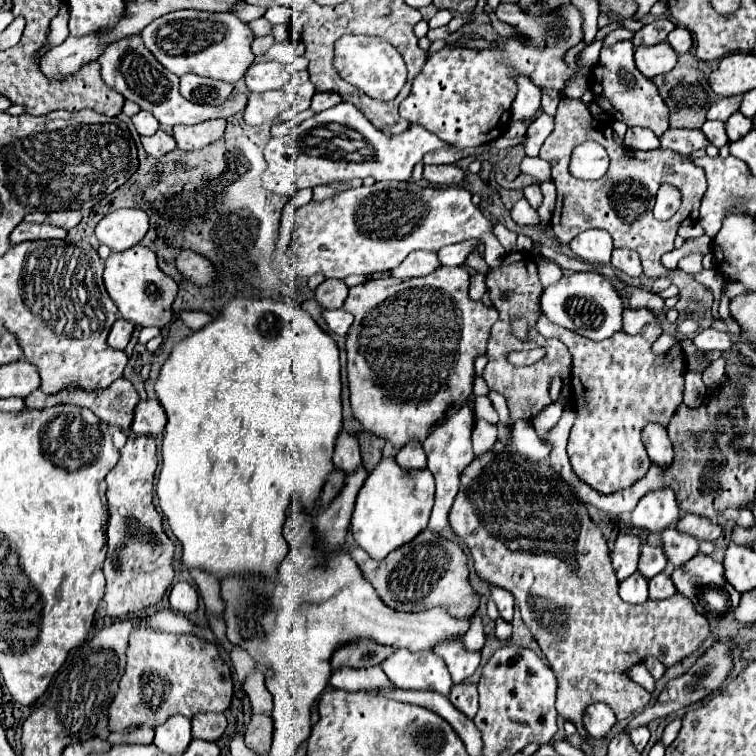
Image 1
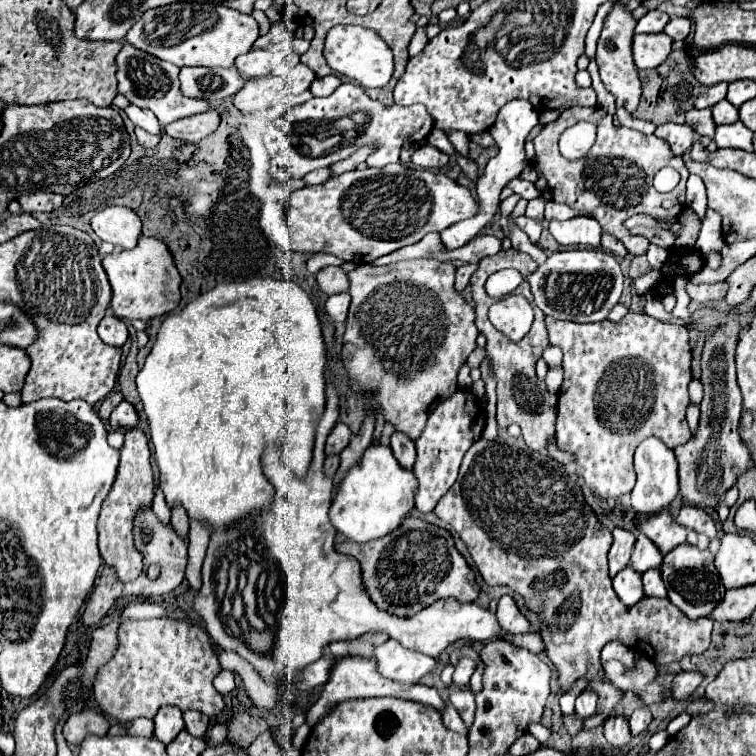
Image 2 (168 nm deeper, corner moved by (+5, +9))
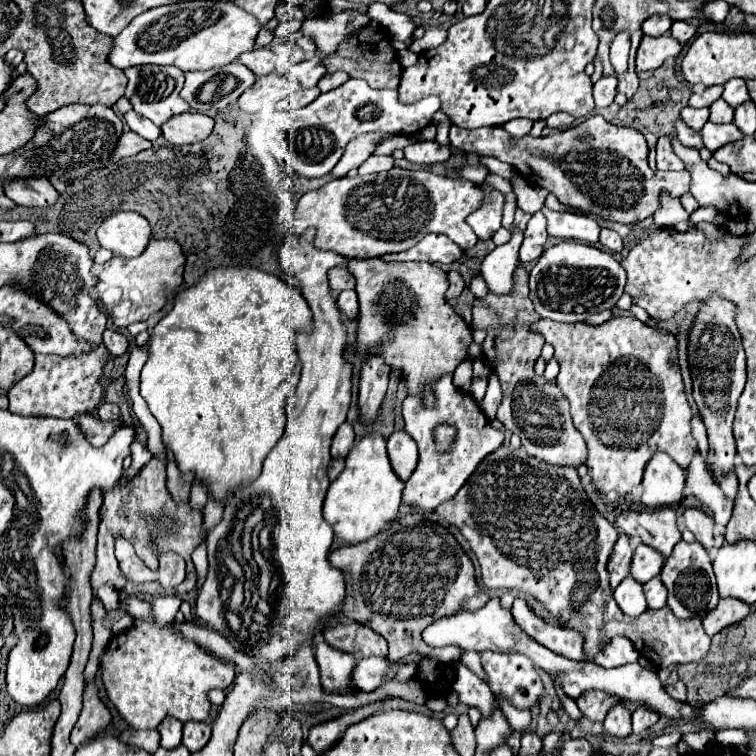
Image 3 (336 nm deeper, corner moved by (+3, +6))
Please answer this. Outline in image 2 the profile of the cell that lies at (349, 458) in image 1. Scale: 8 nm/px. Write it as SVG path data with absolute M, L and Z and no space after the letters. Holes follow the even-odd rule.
M336 422L336 426L330 430L326 440L326 454L340 454L350 444L352 432L344 422Z

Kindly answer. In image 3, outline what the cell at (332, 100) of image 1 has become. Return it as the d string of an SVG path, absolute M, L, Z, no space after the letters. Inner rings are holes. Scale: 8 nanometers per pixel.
M336 71L336 73L326 73L320 81L318 81L318 87L320 87L320 91L322 93L326 93L326 91L332 91L332 89L336 89L336 87L340 87L342 83L346 83L350 77L348 77L348 73L344 73L344 71Z

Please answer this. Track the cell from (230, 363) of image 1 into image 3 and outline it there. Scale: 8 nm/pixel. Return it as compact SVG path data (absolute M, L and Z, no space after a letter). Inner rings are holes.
M216 267L204 273L200 281L192 287L186 287L174 297L172 309L162 317L162 321L150 331L150 359L146 361L140 377L140 395L144 397L150 413L156 417L156 421L162 427L162 441L172 449L176 463L182 473L194 471L196 479L202 479L208 483L210 495L214 495L218 501L224 501L228 497L230 489L242 487L248 481L254 481L260 475L262 461L266 453L276 445L276 437L282 435L282 411L284 411L284 399L288 399L294 393L294 387L298 385L300 377L300 361L298 351L294 345L294 333L296 331L308 331L312 325L310 307L300 295L300 290L288 285L284 279L264 273L260 269L242 269L242 267Z

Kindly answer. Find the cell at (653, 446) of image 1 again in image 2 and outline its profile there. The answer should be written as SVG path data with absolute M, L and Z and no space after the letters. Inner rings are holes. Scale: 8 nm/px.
M646 438L640 442L634 454L634 470L638 482L632 490L632 508L636 514L654 514L664 510L678 494L678 462L674 452L658 438Z

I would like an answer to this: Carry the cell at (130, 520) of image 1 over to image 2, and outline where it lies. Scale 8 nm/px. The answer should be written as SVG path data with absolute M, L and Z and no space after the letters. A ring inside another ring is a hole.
M140 428L126 430L124 446L120 448L120 466L116 472L114 486L102 504L102 514L98 520L98 542L104 564L114 570L120 582L132 582L142 572L142 552L134 546L134 520L140 510L148 510L154 498L152 468L150 468L150 446L148 438Z

